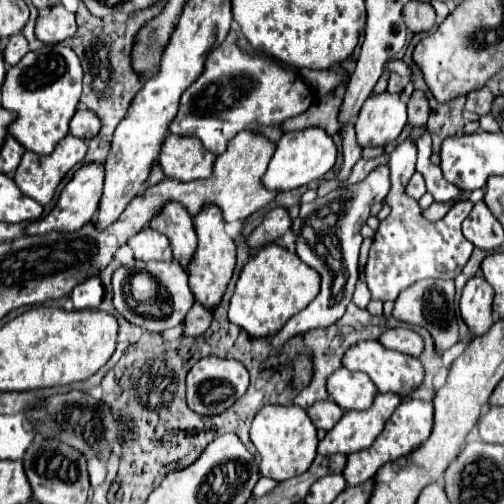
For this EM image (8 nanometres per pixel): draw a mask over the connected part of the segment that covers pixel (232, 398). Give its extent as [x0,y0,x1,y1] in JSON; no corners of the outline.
[187,355,249,415]

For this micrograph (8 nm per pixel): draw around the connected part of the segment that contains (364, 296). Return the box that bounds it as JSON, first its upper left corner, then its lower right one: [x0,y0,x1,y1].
[353,281,371,307]

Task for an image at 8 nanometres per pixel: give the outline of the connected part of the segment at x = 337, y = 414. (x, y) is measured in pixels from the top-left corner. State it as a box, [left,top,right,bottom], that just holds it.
[307,399,343,431]

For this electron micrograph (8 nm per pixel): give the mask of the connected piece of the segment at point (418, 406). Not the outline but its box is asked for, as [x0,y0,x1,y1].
[343,399,433,485]

